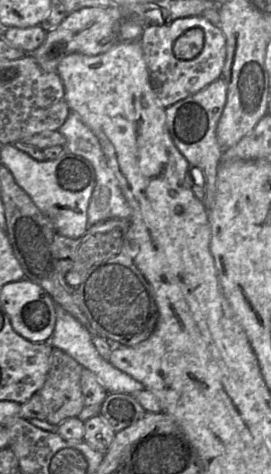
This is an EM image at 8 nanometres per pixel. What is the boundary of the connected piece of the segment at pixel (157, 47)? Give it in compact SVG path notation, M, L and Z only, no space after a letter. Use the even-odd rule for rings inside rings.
M202 16L178 18L164 24L148 24L143 28L138 40L143 49L151 87L165 108L199 92L221 78L226 58L226 39L218 25L210 23ZM192 28L203 31L203 48L193 59L179 59L173 54L173 44L180 35Z

